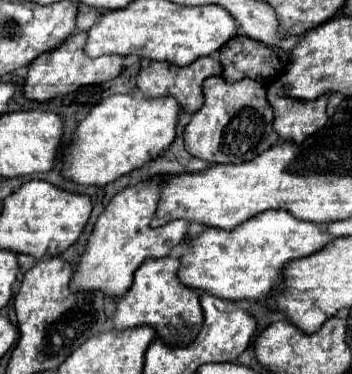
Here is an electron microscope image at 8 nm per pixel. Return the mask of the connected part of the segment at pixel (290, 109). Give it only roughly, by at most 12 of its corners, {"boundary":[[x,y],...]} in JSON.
{"boundary":[[268,87],[280,137],[304,141],[328,121],[328,95],[302,101]]}

